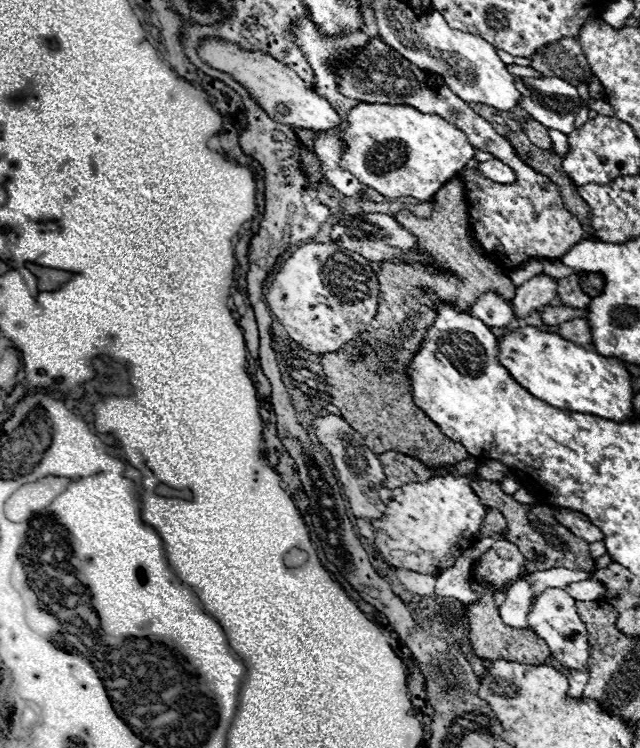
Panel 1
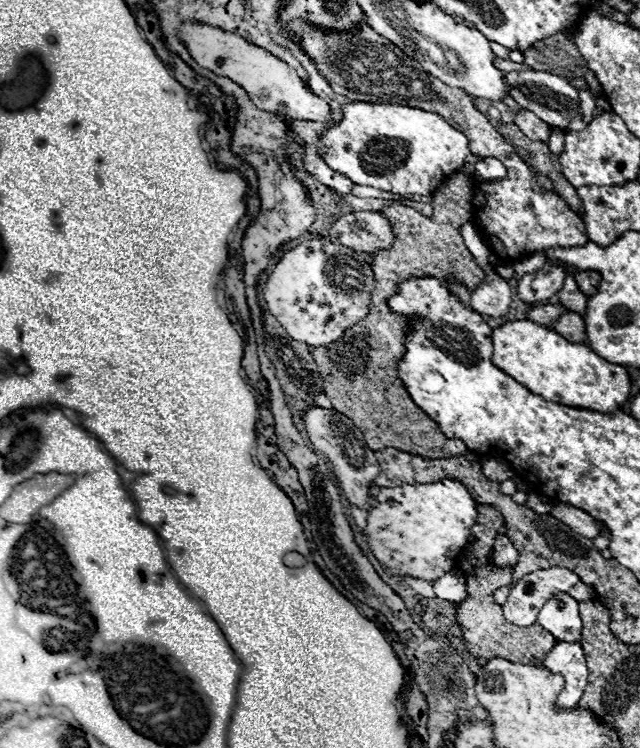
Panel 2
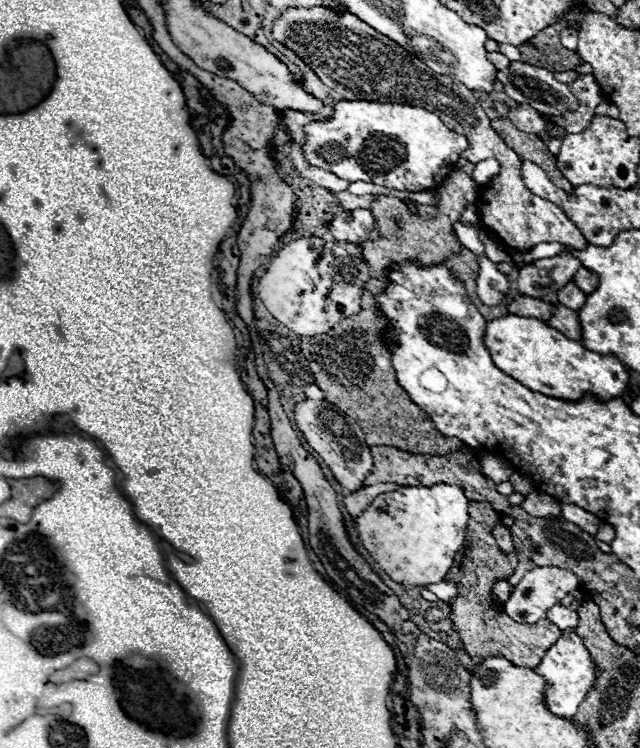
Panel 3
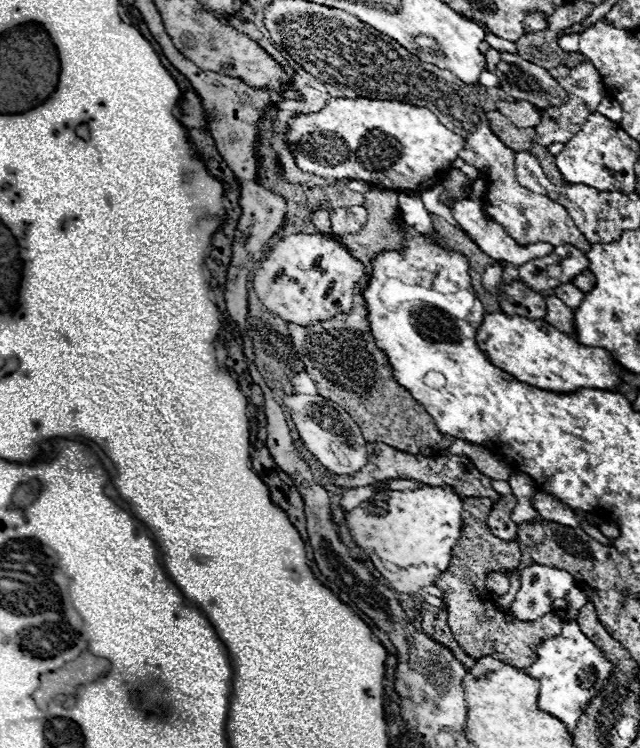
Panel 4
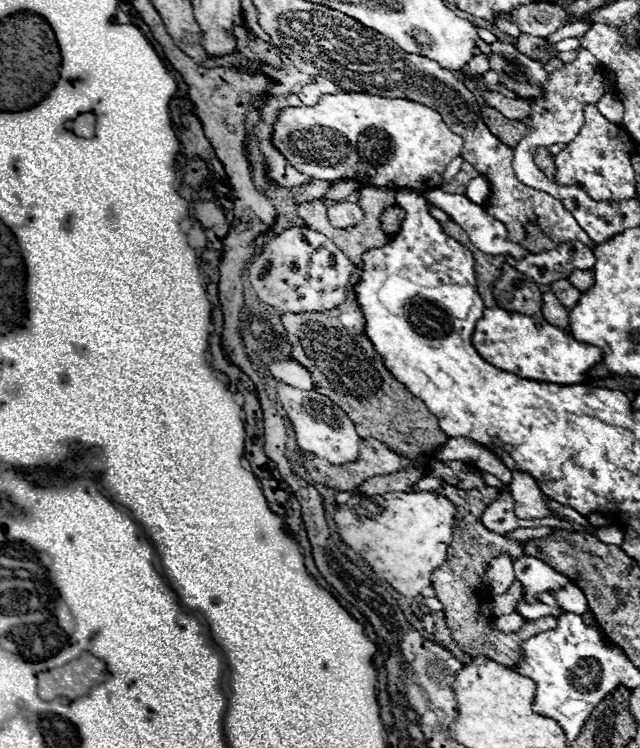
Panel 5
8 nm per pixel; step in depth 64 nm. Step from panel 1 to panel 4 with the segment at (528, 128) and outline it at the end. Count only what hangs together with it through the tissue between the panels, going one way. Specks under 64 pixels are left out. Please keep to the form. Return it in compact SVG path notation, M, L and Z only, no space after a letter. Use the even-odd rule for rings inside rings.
M498 100L496 106L518 128L530 128L530 126L534 128L538 124L538 118L540 118L538 110L530 102L526 102L526 100L522 100L522 102Z

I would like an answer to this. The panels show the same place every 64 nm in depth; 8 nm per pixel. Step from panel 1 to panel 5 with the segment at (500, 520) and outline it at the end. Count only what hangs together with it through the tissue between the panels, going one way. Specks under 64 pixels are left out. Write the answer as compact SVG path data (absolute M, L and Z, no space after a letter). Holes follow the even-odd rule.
M470 490L470 502L464 502L462 508L462 516L456 514L456 530L452 536L452 542L448 544L448 556L454 558L446 558L440 568L436 568L430 576L432 580L432 588L436 592L436 598L442 602L444 606L444 616L446 616L446 624L454 636L454 642L462 648L462 652L474 656L488 656L494 662L500 662L504 666L514 666L518 662L520 656L520 644L534 636L536 632L542 630L550 630L556 626L556 618L548 616L542 620L528 620L520 630L510 632L510 634L502 634L502 632L494 632L492 630L492 620L494 614L490 610L490 590L484 584L482 576L490 564L490 560L498 554L498 552L508 552L512 556L512 560L516 560L522 554L522 546L516 540L508 540L500 534L490 532L488 528L484 528L484 524L474 516L480 514L492 500L482 496L478 490Z

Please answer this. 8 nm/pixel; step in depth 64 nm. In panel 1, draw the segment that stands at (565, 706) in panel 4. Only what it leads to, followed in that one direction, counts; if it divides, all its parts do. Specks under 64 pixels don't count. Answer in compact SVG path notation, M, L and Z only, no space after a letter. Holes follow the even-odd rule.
M550 656L550 660L552 660L552 666L568 678L568 698L580 698L580 696L582 696L582 690L584 690L584 686L586 686L586 682L588 682L588 674L558 664L558 660L556 660L554 656Z

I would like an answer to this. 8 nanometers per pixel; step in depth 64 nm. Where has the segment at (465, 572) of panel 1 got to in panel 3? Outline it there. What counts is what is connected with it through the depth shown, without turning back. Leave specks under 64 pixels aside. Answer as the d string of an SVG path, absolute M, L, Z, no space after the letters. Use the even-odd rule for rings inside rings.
M442 580L442 582L436 582L436 584L432 584L432 586L426 586L430 592L434 592L442 602L450 602L454 596L456 596L456 584L452 584L452 582L446 582L446 580Z

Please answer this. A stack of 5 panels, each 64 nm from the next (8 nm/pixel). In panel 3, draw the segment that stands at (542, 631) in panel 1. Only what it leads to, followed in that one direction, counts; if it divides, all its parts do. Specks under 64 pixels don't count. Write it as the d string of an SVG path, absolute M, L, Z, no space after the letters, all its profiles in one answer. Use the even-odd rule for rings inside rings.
M556 604L554 608L550 608L550 610L546 612L546 616L548 616L560 630L576 628L576 626L578 626L576 604L570 604L570 606L560 606L560 604Z

